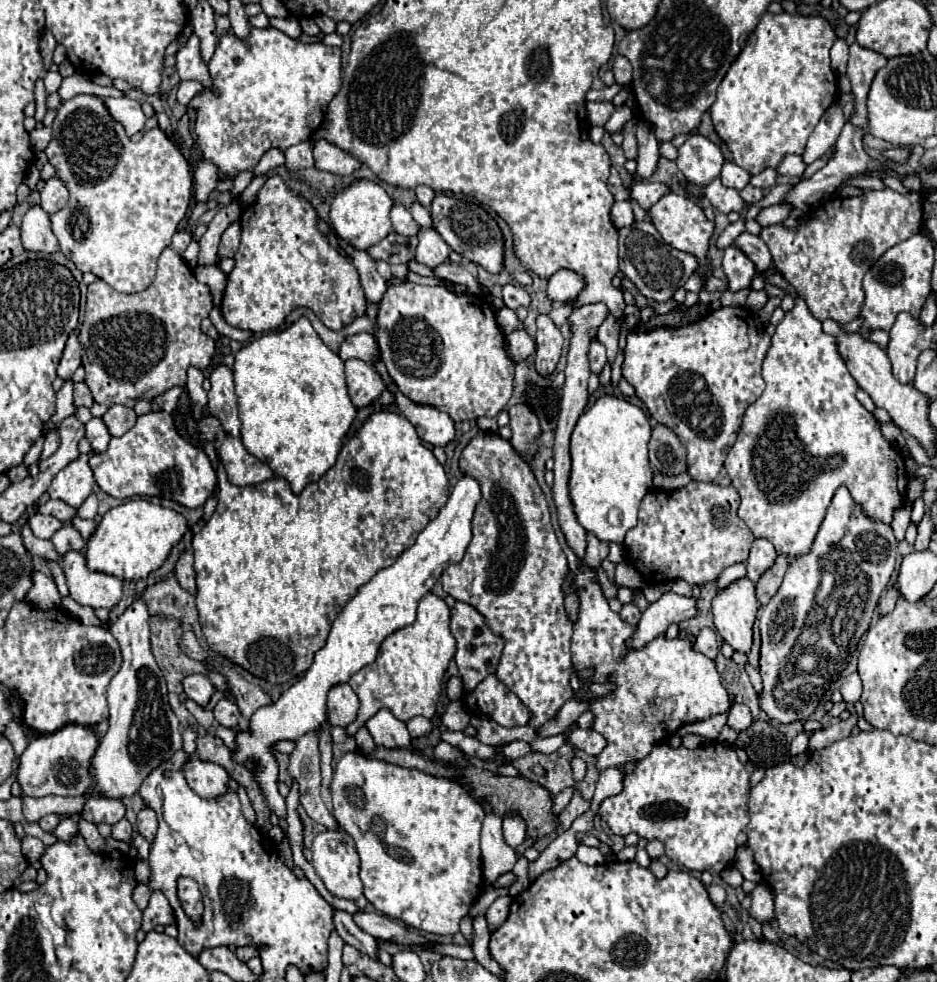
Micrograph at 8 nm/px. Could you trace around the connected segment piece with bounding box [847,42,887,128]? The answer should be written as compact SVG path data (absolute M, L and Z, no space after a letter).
M857 42L851 44L847 78L851 82L851 92L855 94L855 104L857 104L855 114L851 118L851 122L855 126L863 126L863 128L867 126L867 106L865 106L867 92L869 92L869 86L871 86L873 76L885 64L887 64L887 58L881 56L879 52L869 50L869 48L863 48Z

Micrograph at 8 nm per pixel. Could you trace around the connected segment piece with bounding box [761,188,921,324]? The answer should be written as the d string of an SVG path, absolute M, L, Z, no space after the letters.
M891 188L885 190L869 190L855 198L833 198L827 200L819 210L815 210L807 224L787 230L781 224L773 224L761 230L761 240L769 246L773 262L783 278L795 288L795 292L807 302L811 314L817 320L835 320L839 324L851 322L857 318L863 304L863 288L861 280L869 272L869 268L895 244L907 240L909 236L921 230L921 194L909 192L899 194Z

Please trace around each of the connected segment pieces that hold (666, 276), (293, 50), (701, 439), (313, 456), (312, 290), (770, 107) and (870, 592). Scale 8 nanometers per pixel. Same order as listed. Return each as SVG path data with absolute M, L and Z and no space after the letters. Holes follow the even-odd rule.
M633 222L619 230L619 270L637 290L653 302L667 302L673 298L677 288L683 288L687 278L695 272L697 260L681 250L671 248L663 242L661 234L651 222Z
M251 28L247 42L241 42L233 34L221 38L209 62L209 74L215 82L215 92L205 90L189 104L197 110L197 146L201 148L203 158L213 160L221 172L235 178L243 170L253 170L271 146L287 150L293 144L309 140L319 130L329 102L341 88L341 50L325 46L323 42L303 44L291 40L277 28Z
M719 308L705 316L701 322L689 324L685 328L657 328L651 332L637 334L631 330L627 334L623 376L635 386L637 396L645 402L649 414L671 428L681 444L687 448L687 472L697 482L715 482L719 476L725 456L737 438L743 414L749 404L753 404L765 390L761 378L761 364L769 352L771 336L759 332L755 324L755 314L747 308Z
M301 316L291 326L267 332L243 346L235 354L233 376L237 388L241 440L245 448L267 464L277 476L285 478L295 494L299 494L307 484L317 482L335 464L343 438L357 414L357 408L347 394L343 360L337 352L327 348L313 330L311 322Z
M279 174L267 178L257 200L243 208L239 222L241 246L221 304L229 326L249 332L275 330L293 308L303 306L311 308L327 328L339 332L365 314L367 300L355 266L319 232L317 212L309 200L291 190Z
M767 12L761 16L757 28L747 40L747 46L719 84L717 100L711 106L713 126L719 138L729 146L737 166L745 168L749 174L757 174L765 168L775 168L785 154L803 154L807 138L825 114L825 108L829 108L839 96L837 74L831 68L829 58L835 40L837 34L823 16L801 16L789 12Z
M841 486L831 506L827 508L827 516L815 536L809 554L797 556L791 560L781 588L773 596L773 600L763 608L759 624L761 624L761 678L763 678L763 694L759 696L763 712L779 722L791 724L795 720L807 720L829 686L839 678L841 670L847 668L849 656L855 652L859 638L869 628L877 602L887 588L891 574L895 570L895 550L897 540L893 530L887 524L873 522L863 516L859 506L853 502L849 490ZM829 576L829 584L823 584L823 578Z

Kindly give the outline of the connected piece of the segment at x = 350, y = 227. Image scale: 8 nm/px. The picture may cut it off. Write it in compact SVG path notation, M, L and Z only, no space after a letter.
M359 178L353 184L345 186L343 192L339 192L333 202L331 202L331 212L329 212L329 222L333 230L347 240L351 246L359 250L367 250L369 246L377 244L391 232L391 220L389 212L393 208L393 202L389 194L377 184L367 178Z

